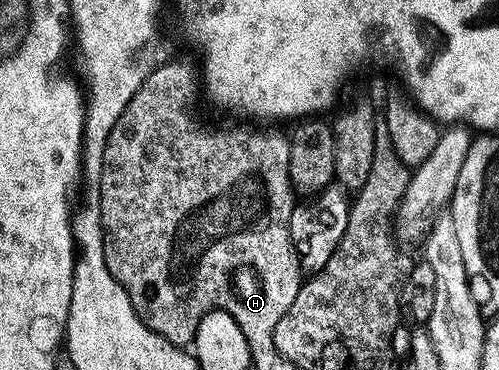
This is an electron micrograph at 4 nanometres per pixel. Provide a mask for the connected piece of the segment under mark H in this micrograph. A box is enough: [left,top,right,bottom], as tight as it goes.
[98,60,301,347]

